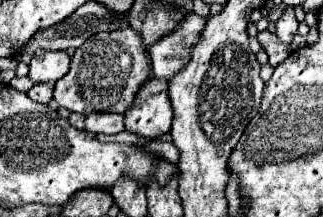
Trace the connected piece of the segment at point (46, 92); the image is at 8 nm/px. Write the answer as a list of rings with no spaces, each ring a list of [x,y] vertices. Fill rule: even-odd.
[[[43,82],[43,84],[35,84],[27,96],[35,102],[41,102],[41,104],[47,104],[51,98],[53,98],[53,82]]]

